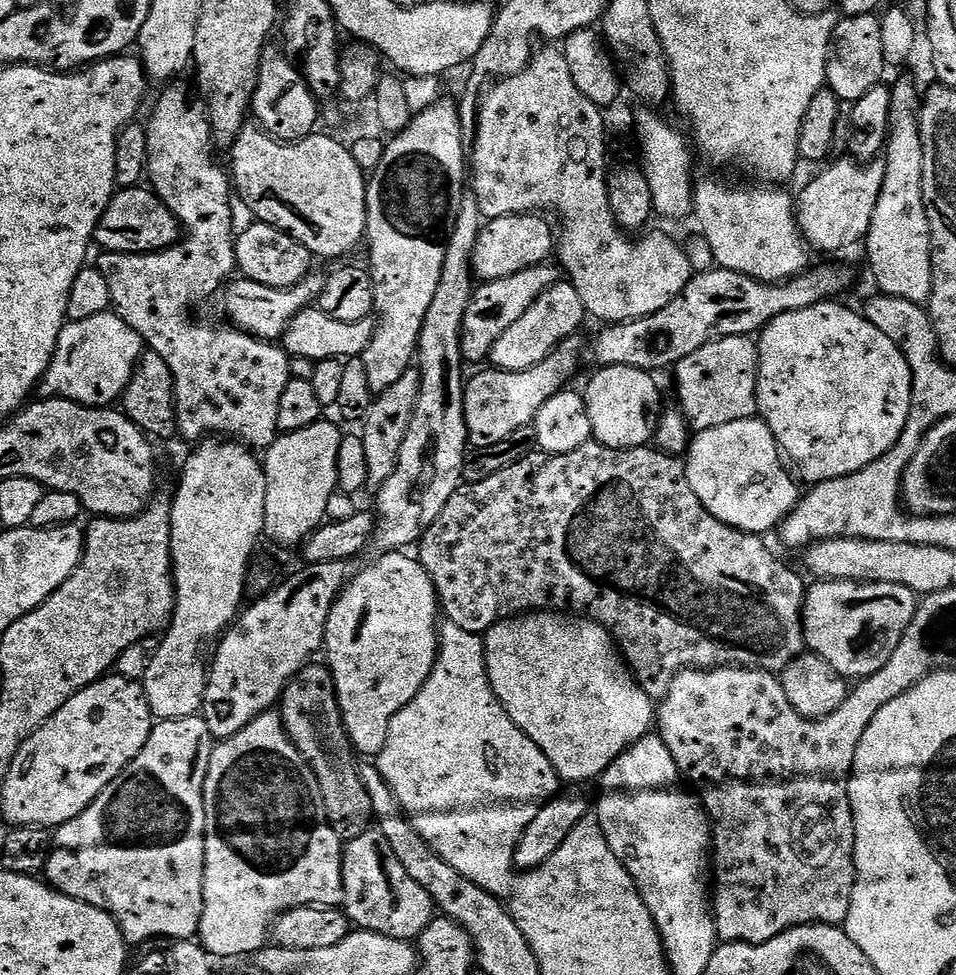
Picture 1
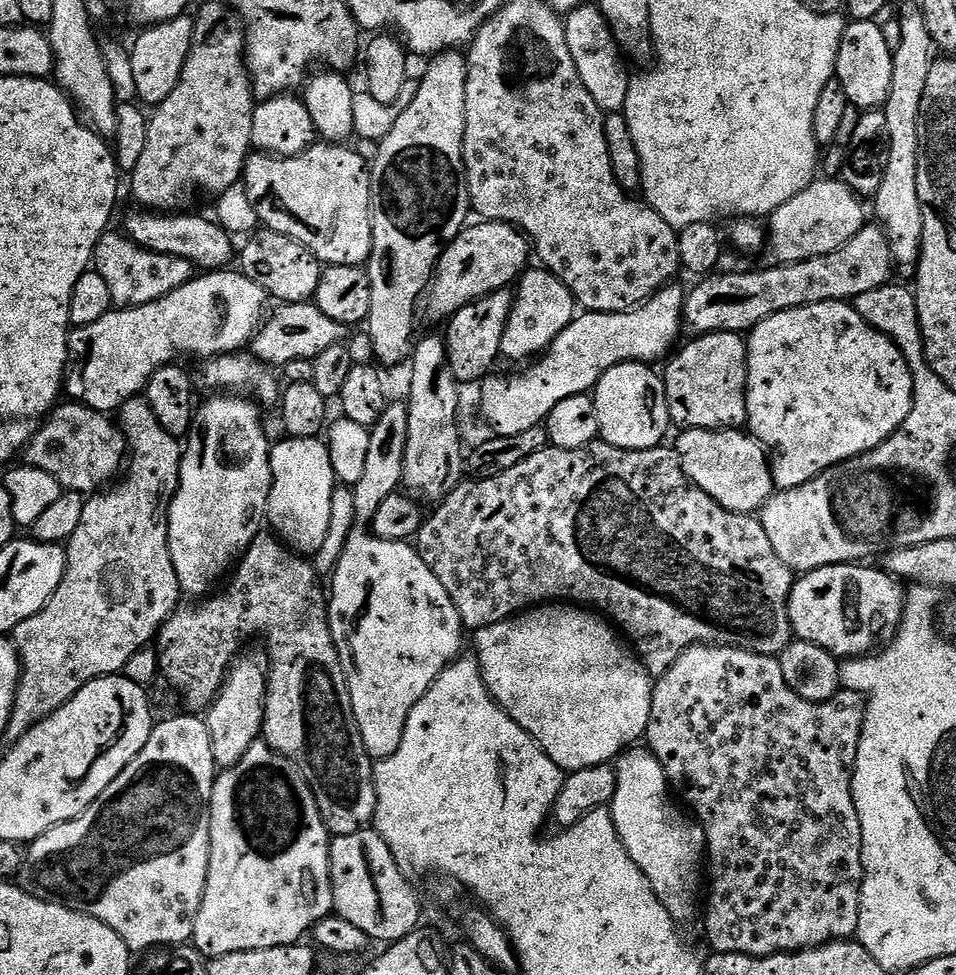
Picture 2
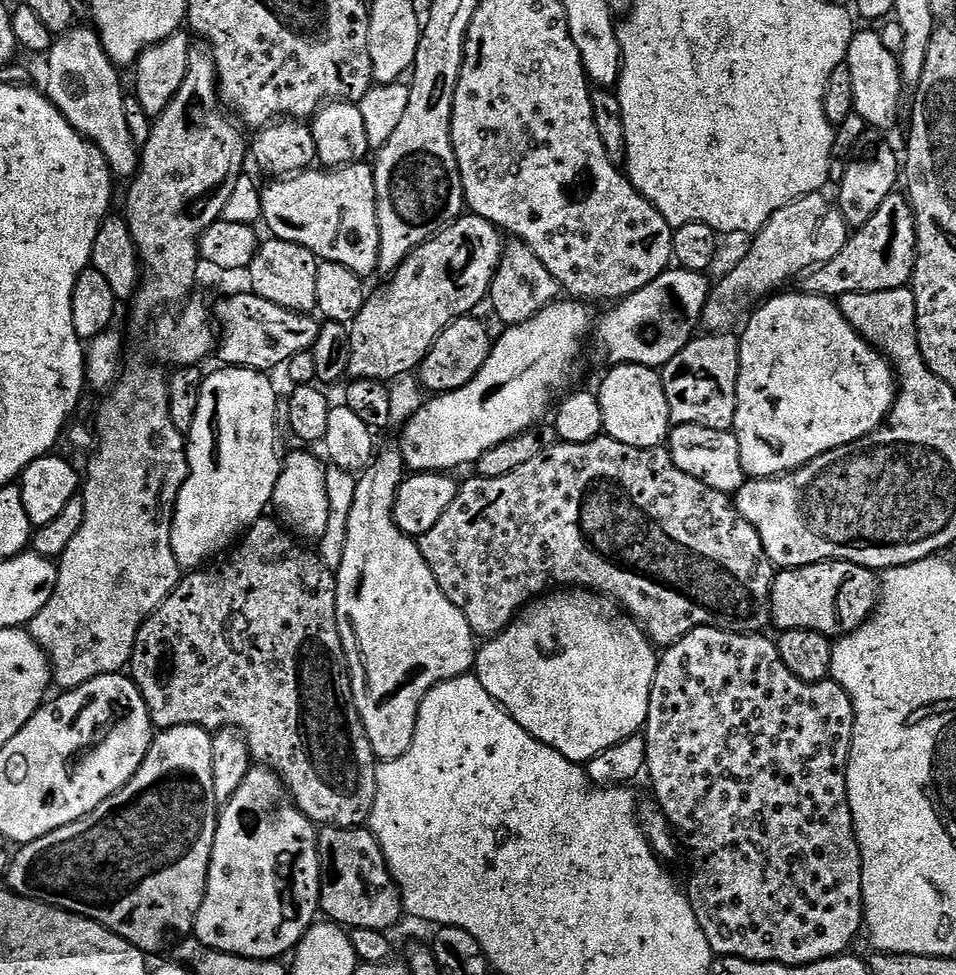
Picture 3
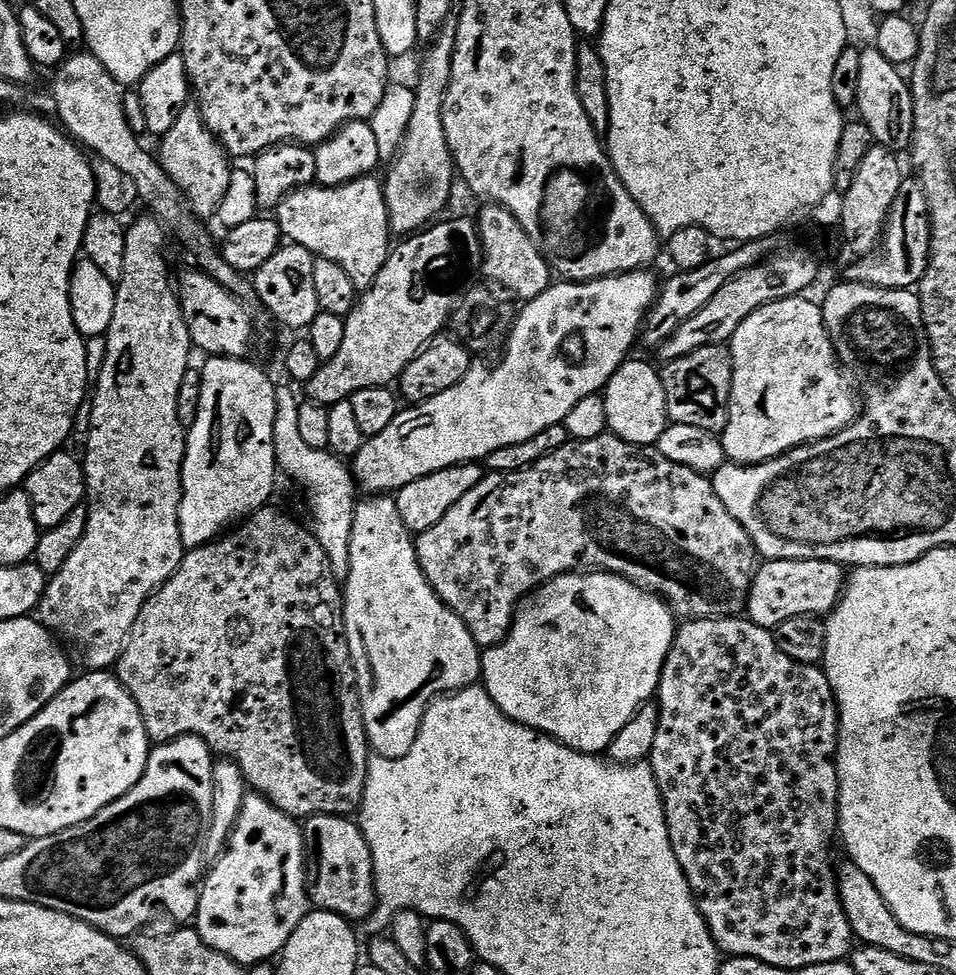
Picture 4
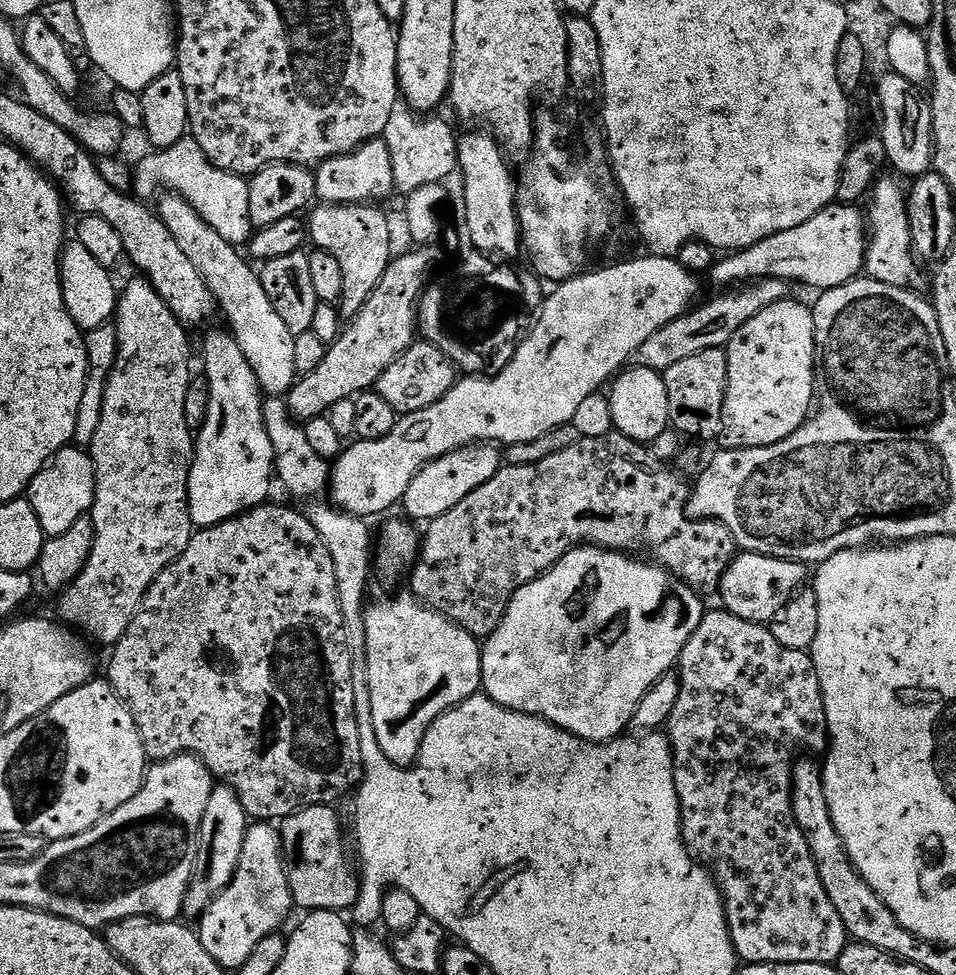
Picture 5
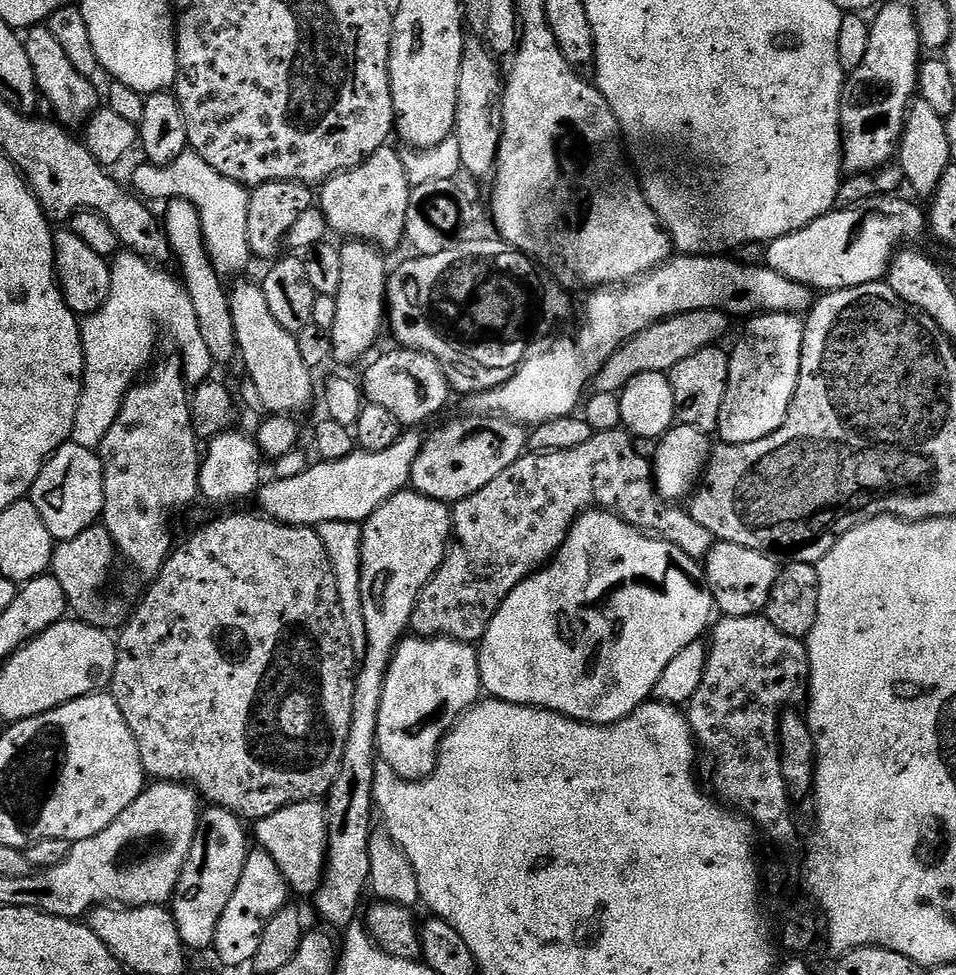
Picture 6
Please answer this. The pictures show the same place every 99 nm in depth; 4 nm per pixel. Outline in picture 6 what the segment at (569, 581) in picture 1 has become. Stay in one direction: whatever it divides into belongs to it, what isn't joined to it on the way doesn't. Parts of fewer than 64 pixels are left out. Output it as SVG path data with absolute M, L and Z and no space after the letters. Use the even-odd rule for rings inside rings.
M615 428L609 432L598 432L592 435L590 442L574 450L520 456L514 466L506 466L506 470L502 470L494 482L482 486L478 494L470 494L470 498L455 504L451 509L452 538L448 541L448 552L416 599L411 631L423 638L461 640L471 645L483 640L500 603L525 578L551 561L566 542L577 517L589 510L615 514L625 523L632 524L645 534L655 534L693 558L707 556L714 543L706 526L698 526L685 509L683 512L680 506L660 497L654 479L653 461L642 458L642 454L636 452L636 441L627 431Z

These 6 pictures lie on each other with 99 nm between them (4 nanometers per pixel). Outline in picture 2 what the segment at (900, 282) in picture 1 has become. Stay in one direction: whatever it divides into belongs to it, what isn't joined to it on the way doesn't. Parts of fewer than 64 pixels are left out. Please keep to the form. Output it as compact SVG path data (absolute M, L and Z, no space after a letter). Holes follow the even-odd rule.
M912 2L898 13L902 42L892 54L894 78L890 78L890 94L882 106L886 114L886 130L890 130L890 154L886 162L886 174L882 174L882 186L878 186L874 203L879 227L888 236L895 267L915 269L920 263L922 242L922 205L918 198L918 114L922 106L922 94L926 94L926 78L934 59L934 45L930 30L926 30L926 18L922 18L919 3Z

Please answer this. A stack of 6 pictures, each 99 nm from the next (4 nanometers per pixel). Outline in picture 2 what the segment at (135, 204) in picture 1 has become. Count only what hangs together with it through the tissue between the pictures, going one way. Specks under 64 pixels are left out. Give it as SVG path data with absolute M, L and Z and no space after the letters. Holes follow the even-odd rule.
M135 210L124 220L123 235L132 243L148 252L157 252L163 256L177 256L180 260L190 261L200 270L224 270L233 263L233 237L215 219L204 216L191 216L188 210L175 214L165 214L155 210Z

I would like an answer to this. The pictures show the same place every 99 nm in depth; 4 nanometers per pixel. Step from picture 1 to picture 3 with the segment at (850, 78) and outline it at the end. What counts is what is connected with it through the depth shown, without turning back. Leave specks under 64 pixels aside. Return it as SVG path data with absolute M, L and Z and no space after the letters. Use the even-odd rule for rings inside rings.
M857 31L850 42L846 63L854 82L855 115L861 116L865 125L872 130L894 127L900 116L900 95L906 92L904 81L900 78L897 53L891 52L888 44L882 42L879 31Z

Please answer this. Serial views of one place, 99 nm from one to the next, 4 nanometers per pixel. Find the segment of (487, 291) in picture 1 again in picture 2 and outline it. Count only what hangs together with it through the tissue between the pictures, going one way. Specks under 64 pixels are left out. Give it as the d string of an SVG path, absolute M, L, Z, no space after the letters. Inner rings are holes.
M503 288L483 300L462 306L462 310L455 312L447 321L448 332L443 333L443 338L448 351L448 365L461 385L467 386L474 382L476 384L495 369L492 367L495 366L496 360L501 359L502 334L506 330L513 299L513 293L508 288Z

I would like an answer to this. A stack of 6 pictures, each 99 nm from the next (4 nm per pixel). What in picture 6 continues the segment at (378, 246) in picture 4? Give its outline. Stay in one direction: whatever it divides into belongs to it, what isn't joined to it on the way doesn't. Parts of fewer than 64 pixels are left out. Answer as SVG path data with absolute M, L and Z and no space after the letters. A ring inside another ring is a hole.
M348 240L339 245L342 258L342 283L338 286L336 305L338 314L334 314L332 327L332 360L340 364L356 364L376 342L386 324L386 285L390 275L390 264L384 261L385 253L374 244L365 244L362 240Z

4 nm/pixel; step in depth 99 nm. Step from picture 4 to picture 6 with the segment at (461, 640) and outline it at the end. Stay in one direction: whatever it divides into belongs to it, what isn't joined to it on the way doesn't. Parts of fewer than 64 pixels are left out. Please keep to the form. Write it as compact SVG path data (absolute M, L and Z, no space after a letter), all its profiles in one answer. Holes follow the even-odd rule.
M415 634L409 635L401 640L396 648L396 654L393 656L388 673L386 674L386 682L382 690L382 706L378 706L378 730L376 731L376 750L379 759L386 766L390 766L390 770L394 770L394 774L402 780L425 780L427 776L432 775L433 769L436 768L436 756L440 753L440 743L443 742L444 736L452 729L453 724L477 703L482 696L482 685L480 683L480 657L477 649L471 644L464 644L461 640L449 640L447 638L423 638Z

